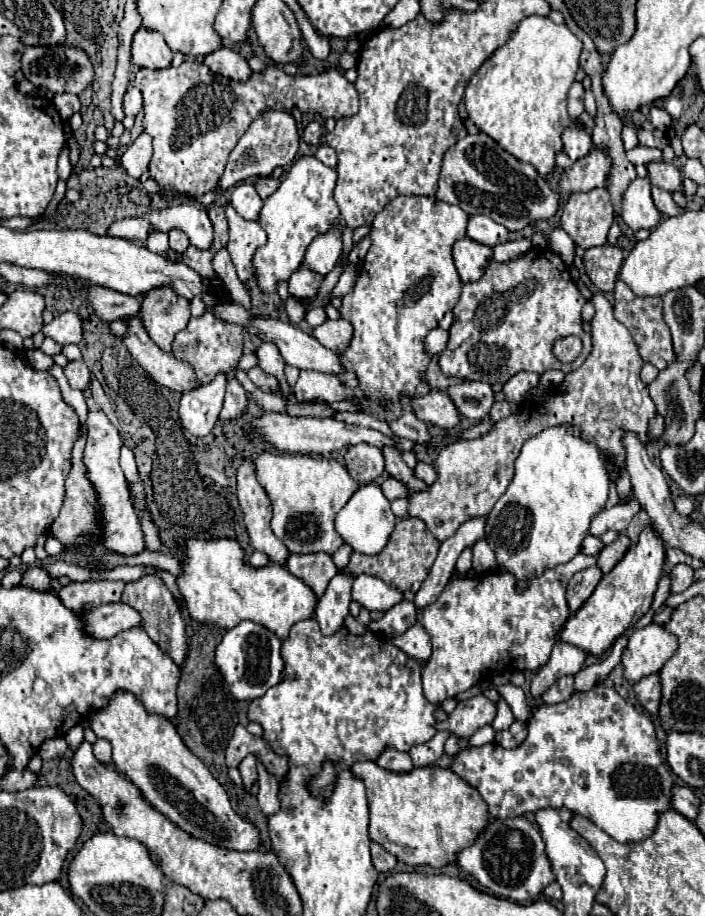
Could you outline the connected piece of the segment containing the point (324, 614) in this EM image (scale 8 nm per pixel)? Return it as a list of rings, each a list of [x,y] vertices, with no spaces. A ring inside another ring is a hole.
[[[340,570],[328,582],[326,592],[318,598],[316,608],[314,608],[314,618],[318,620],[322,634],[334,634],[344,624],[348,606],[352,602],[350,598],[352,582],[354,582],[354,574]]]

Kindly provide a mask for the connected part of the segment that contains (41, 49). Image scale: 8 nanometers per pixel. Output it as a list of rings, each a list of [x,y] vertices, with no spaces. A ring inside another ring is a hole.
[[[56,44],[56,46],[28,46],[22,56],[22,70],[26,78],[38,88],[44,86],[52,92],[84,92],[94,80],[94,66],[80,46]]]

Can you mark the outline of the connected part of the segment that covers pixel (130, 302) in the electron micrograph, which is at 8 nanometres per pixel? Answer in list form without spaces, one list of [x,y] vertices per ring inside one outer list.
[[[86,286],[88,300],[102,320],[120,320],[124,314],[136,314],[140,310],[140,300],[128,294],[120,294],[116,290],[108,290],[104,286]]]

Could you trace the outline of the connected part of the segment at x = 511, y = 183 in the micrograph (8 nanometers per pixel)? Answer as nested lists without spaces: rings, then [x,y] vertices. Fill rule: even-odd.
[[[482,132],[474,136],[468,134],[446,150],[436,198],[460,206],[470,216],[488,216],[512,232],[522,230],[536,220],[550,220],[560,208],[560,194],[552,190],[532,166],[512,158],[512,154]]]

